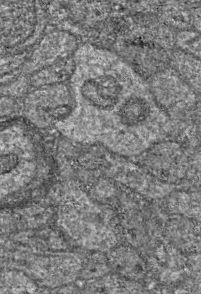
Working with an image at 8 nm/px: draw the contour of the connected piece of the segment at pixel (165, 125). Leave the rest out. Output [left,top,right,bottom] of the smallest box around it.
[52,40,174,159]

